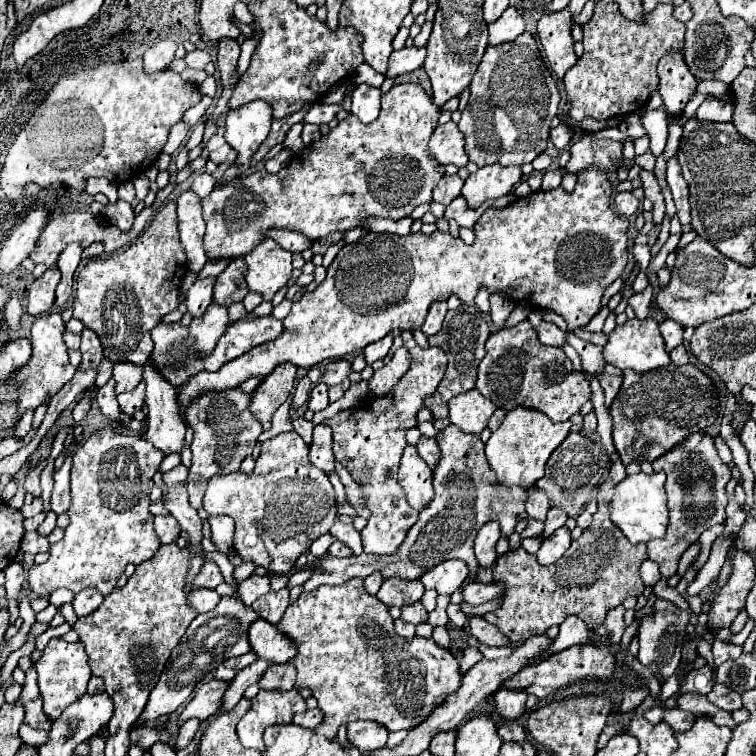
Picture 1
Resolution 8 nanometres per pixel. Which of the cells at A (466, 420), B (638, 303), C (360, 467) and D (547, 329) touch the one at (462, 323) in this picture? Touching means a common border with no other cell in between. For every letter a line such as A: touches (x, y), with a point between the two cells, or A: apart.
A: touches (455, 396)
B: apart
C: touches (444, 372)
D: apart

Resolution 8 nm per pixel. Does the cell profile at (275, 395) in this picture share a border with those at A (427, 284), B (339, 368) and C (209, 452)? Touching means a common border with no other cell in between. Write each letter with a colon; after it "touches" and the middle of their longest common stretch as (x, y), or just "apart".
A: touches (280, 364)
B: apart
C: touches (252, 414)

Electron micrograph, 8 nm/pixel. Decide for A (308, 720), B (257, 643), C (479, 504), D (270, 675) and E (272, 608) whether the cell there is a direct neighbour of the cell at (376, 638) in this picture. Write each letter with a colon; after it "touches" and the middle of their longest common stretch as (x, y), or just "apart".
A: touches (322, 716)
B: touches (289, 640)
C: touches (333, 584)
D: touches (296, 672)
E: touches (283, 614)

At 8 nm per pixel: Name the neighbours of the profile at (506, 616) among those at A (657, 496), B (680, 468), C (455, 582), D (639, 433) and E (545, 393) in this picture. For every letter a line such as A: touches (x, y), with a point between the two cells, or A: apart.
A: touches (620, 528)
B: touches (646, 550)
C: apart
D: touches (612, 438)
E: touches (589, 387)

